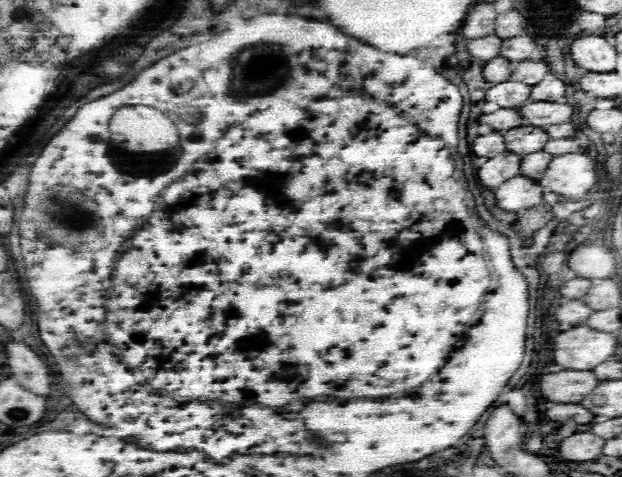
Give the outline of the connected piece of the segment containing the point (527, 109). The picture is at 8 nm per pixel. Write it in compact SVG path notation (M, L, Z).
M530 102L520 108L520 114L536 128L548 130L554 124L568 124L572 120L572 108L558 102Z

